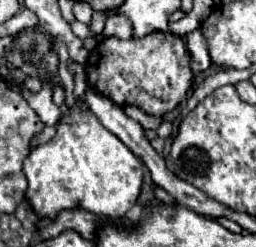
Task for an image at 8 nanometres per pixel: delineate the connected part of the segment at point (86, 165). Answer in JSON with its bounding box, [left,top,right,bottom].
[24,62,144,218]

